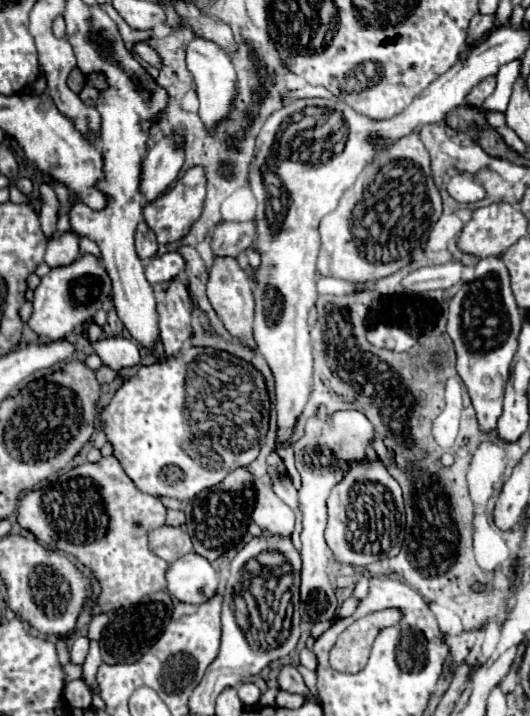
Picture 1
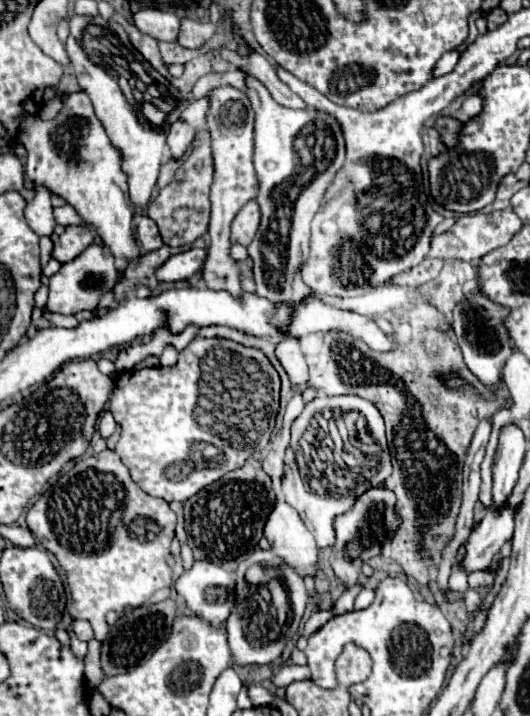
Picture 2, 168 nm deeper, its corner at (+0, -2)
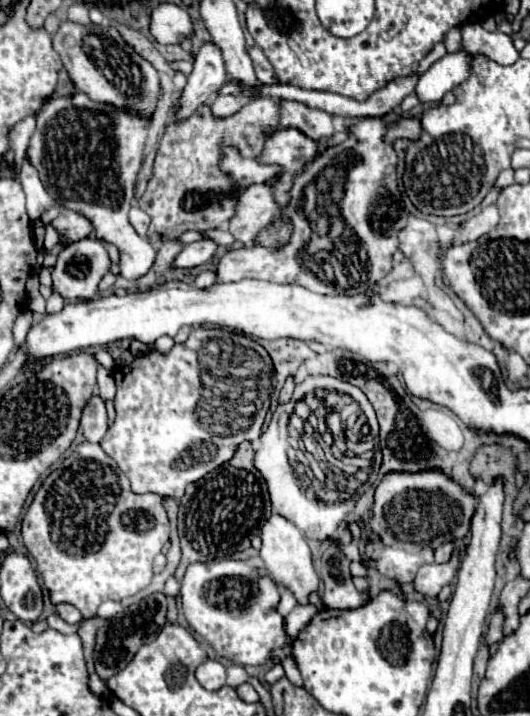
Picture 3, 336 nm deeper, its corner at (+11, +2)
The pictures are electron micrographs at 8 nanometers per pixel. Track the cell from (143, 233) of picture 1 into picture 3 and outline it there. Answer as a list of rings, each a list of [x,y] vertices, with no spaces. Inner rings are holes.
[[[131,208],[131,212],[129,212],[129,222],[131,222],[131,226],[135,228],[135,232],[139,234],[139,236],[147,236],[147,228],[149,228],[149,222],[151,222],[151,218],[141,210],[141,208]]]

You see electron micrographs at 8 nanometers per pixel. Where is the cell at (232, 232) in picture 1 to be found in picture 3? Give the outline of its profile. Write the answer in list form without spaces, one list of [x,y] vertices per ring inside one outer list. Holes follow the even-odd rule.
[[[271,182],[253,184],[237,198],[237,214],[229,220],[229,232],[245,246],[251,244],[255,234],[269,224],[277,204],[271,196]]]

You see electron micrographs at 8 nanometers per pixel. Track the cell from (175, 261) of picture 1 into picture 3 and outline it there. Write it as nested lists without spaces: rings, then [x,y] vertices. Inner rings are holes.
[[[209,238],[193,242],[193,244],[187,244],[187,246],[183,246],[183,250],[173,260],[173,266],[175,268],[201,266],[201,264],[205,264],[205,262],[209,262],[213,258],[215,248],[217,248],[217,244],[213,240],[209,240]]]

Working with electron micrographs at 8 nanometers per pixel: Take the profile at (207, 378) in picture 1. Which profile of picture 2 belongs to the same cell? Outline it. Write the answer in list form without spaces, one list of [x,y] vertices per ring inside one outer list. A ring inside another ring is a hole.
[[[196,336],[194,342],[180,352],[178,364],[174,364],[174,366],[156,366],[156,368],[132,370],[132,372],[124,372],[124,374],[120,374],[116,378],[116,388],[114,388],[114,394],[112,394],[110,410],[112,410],[114,418],[116,418],[116,422],[122,426],[122,432],[120,432],[120,440],[118,440],[114,452],[120,456],[120,460],[124,462],[124,466],[130,470],[132,480],[146,494],[156,496],[156,498],[164,498],[166,502],[172,502],[172,500],[184,502],[192,494],[200,492],[204,486],[216,482],[216,478],[222,478],[224,474],[240,468],[250,456],[258,456],[266,448],[266,444],[270,440],[270,434],[274,430],[274,420],[276,420],[278,408],[280,408],[280,376],[274,370],[274,366],[270,364],[270,360],[264,356],[262,350],[242,346],[242,344],[232,342],[232,340],[226,340],[226,338],[200,338],[200,336]]]

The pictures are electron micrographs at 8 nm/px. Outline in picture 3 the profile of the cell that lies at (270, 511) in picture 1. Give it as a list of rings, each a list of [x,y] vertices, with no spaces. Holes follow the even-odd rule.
[[[271,514],[261,530],[261,542],[263,546],[259,550],[261,552],[259,556],[273,582],[289,588],[301,604],[307,604],[307,596],[319,588],[319,578],[313,570],[311,550],[305,540],[305,534],[301,534],[301,530],[297,530],[297,526],[293,526],[293,522],[289,522],[287,518],[281,518],[279,514]]]

